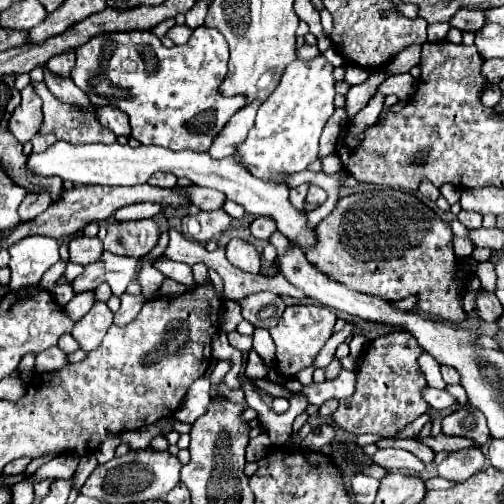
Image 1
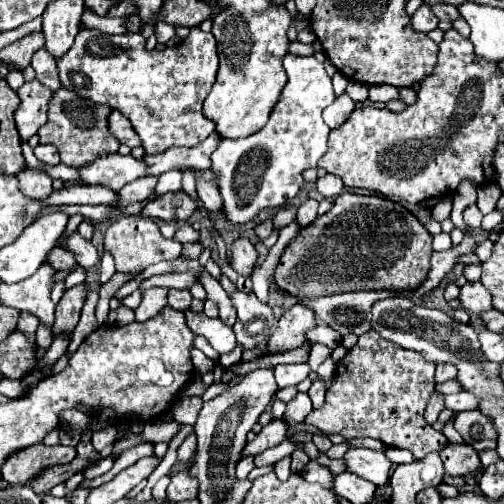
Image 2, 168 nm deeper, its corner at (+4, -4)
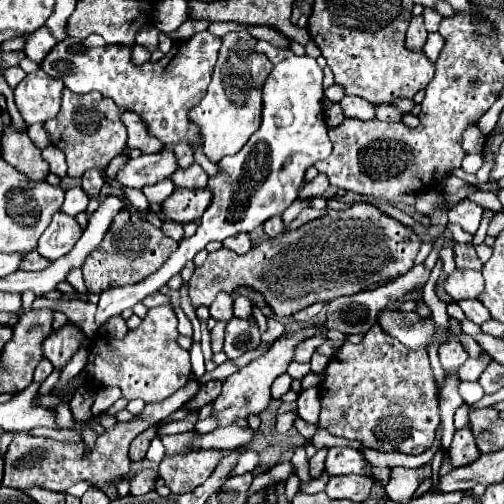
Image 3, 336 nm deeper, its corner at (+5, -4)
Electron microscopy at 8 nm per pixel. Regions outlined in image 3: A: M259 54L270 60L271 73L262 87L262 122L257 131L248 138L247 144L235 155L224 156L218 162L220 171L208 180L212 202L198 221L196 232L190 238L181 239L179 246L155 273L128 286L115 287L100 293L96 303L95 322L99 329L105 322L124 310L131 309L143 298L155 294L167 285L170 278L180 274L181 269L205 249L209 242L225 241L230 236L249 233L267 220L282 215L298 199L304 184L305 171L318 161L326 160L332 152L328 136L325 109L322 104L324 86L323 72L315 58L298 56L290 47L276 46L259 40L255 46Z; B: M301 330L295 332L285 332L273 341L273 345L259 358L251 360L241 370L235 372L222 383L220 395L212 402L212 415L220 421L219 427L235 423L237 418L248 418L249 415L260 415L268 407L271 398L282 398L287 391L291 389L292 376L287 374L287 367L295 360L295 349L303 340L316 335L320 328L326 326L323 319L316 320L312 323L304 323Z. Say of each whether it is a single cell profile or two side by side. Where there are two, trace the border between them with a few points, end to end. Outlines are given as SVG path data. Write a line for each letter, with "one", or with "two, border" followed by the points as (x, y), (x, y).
A: one
B: two, border (286, 373), (281, 373), (272, 382), (269, 388), (272, 397)

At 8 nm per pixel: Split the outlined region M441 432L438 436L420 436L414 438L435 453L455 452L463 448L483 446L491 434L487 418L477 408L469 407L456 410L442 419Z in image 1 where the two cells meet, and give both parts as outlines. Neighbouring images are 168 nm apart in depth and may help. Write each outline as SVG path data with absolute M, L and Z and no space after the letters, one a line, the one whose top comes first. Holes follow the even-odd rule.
M469 407L456 410L442 419L441 432L449 436L469 438L477 445L483 446L491 434L487 418L477 408Z
M416 433L414 438L428 446L435 453L450 453L462 450L463 448L477 447L477 444L474 441L469 441L469 438L449 436L444 433L440 433L438 436L424 436L423 438L419 433Z

